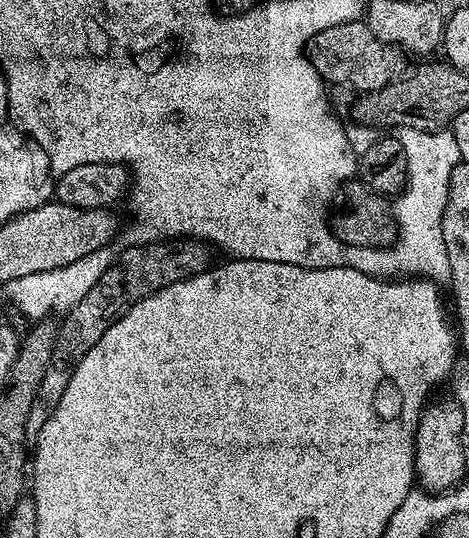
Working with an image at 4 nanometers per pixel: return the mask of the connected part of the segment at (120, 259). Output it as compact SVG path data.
M172 238L166 242L149 242L146 246L127 246L118 251L111 266L81 296L74 308L62 315L55 331L53 356L49 356L49 368L45 368L45 376L33 396L33 405L29 408L29 420L25 420L25 432L28 439L38 438L41 428L45 428L45 420L57 412L57 404L61 404L61 396L65 396L65 388L69 388L69 380L73 380L73 372L77 372L77 364L85 360L85 352L129 312L141 300L153 296L161 288L169 284L177 284L181 280L189 280L201 272L211 269L213 265L212 247L196 238Z

